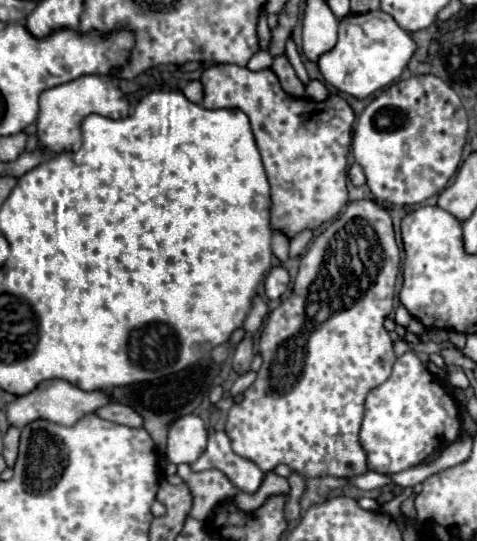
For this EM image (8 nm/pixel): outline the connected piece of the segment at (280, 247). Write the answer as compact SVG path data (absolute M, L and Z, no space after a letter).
M274 230L272 232L272 250L274 250L276 258L286 260L288 258L288 248L290 248L290 238L284 236L284 232Z

